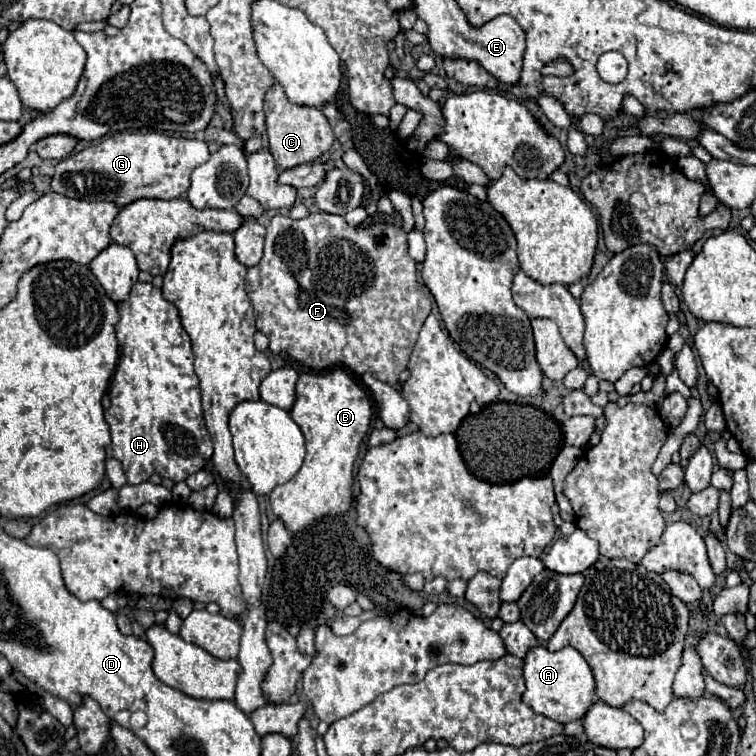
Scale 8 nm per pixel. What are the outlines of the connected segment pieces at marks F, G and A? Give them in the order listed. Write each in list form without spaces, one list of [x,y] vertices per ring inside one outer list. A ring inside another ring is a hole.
[[[315,212],[315,214],[309,214],[301,220],[291,220],[289,216],[277,214],[271,220],[271,224],[267,226],[265,250],[263,250],[261,262],[247,270],[245,290],[251,298],[253,308],[255,308],[257,330],[263,332],[269,338],[269,350],[273,354],[287,352],[291,358],[295,358],[297,362],[301,362],[303,366],[313,368],[313,370],[327,370],[327,368],[337,366],[337,368],[347,368],[355,376],[363,376],[363,374],[369,372],[375,378],[379,378],[381,382],[395,386],[397,380],[399,380],[399,374],[407,368],[411,350],[413,350],[415,340],[419,336],[419,330],[421,330],[423,322],[427,320],[427,316],[431,314],[431,300],[417,282],[417,268],[415,266],[417,266],[415,260],[411,260],[407,256],[407,234],[397,226],[389,226],[387,223],[377,223],[375,226],[349,226],[343,216],[327,214],[327,212]]]
[[[124,130],[107,134],[97,146],[83,148],[81,152],[61,160],[55,166],[51,182],[53,192],[67,198],[81,200],[107,200],[127,206],[139,198],[171,200],[183,196],[191,186],[191,172],[209,160],[207,144],[201,140],[187,140],[165,136],[159,132]]]
[[[543,644],[529,648],[525,656],[523,668],[527,690],[523,694],[523,702],[537,714],[543,714],[561,724],[579,720],[583,712],[587,712],[589,704],[595,700],[595,678],[585,662],[585,658],[571,646],[549,652]]]

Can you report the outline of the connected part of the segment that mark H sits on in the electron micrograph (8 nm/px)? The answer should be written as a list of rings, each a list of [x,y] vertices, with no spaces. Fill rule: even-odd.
[[[137,282],[131,288],[129,298],[119,302],[117,306],[121,318],[115,324],[115,334],[121,358],[109,388],[111,406],[105,412],[105,420],[111,432],[111,446],[107,448],[107,458],[115,458],[121,462],[127,476],[127,484],[133,486],[147,482],[151,474],[171,478],[173,482],[183,482],[187,480],[187,476],[203,470],[213,456],[213,440],[203,422],[199,378],[193,370],[191,340],[181,326],[177,308],[167,302],[163,298],[163,292],[153,284]]]

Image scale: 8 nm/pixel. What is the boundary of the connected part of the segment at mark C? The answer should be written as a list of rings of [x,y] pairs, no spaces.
[[[273,84],[271,90],[265,94],[265,116],[267,116],[267,140],[269,140],[269,152],[273,154],[277,168],[295,168],[301,164],[307,164],[315,158],[319,158],[323,152],[327,152],[335,140],[333,128],[329,126],[329,120],[323,116],[321,108],[313,106],[301,106],[293,104],[281,84]]]

